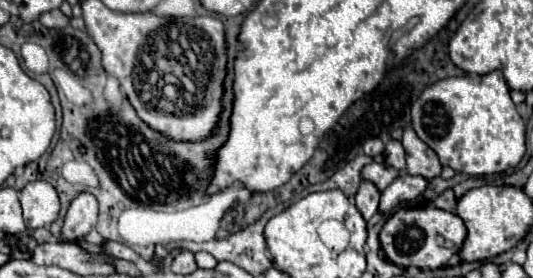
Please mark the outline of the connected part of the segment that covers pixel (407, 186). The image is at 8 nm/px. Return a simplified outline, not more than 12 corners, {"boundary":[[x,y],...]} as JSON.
{"boundary":[[400,175],[382,191],[386,213],[424,193],[424,177]]}

